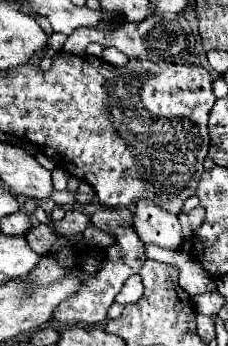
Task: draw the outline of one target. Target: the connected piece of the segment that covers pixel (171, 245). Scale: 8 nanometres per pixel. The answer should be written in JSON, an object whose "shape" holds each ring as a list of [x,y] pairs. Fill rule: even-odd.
{"shape":[[[149,201],[137,203],[135,231],[143,243],[153,243],[169,251],[179,251],[185,239],[177,215],[165,213],[161,207]]]}

